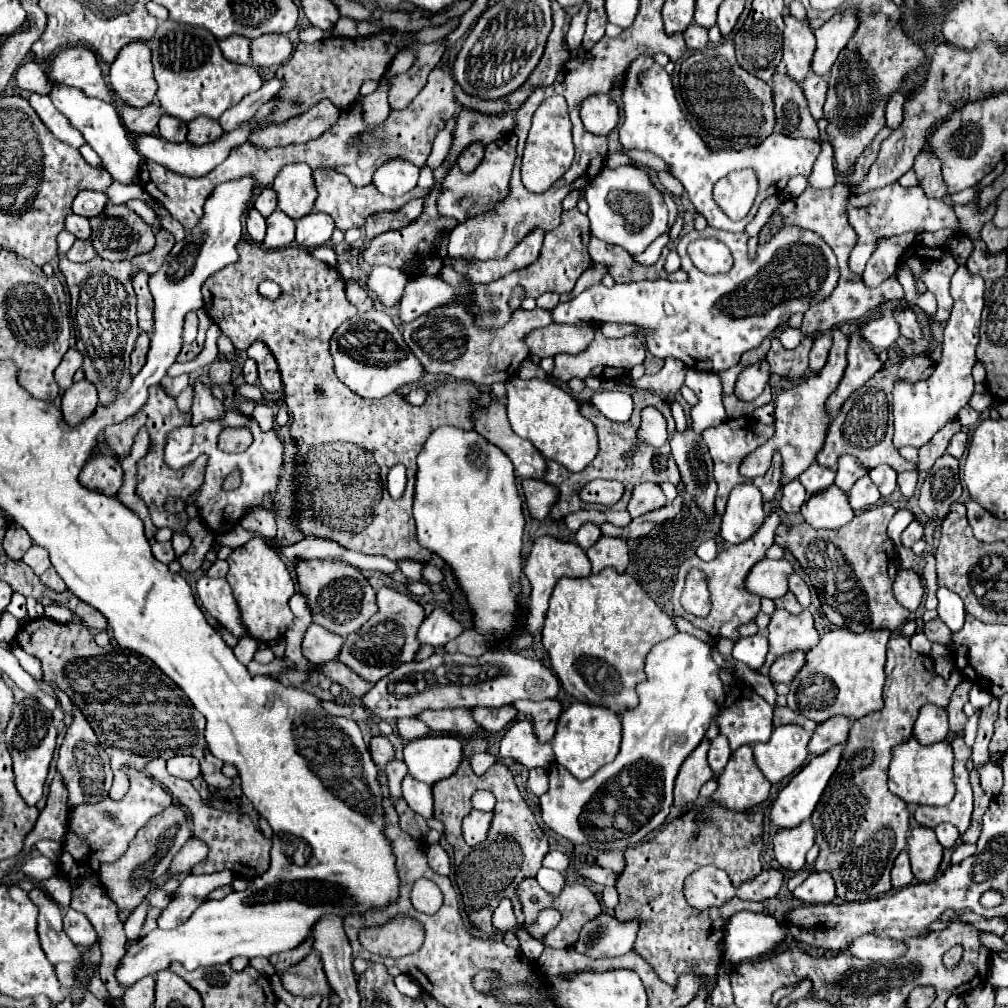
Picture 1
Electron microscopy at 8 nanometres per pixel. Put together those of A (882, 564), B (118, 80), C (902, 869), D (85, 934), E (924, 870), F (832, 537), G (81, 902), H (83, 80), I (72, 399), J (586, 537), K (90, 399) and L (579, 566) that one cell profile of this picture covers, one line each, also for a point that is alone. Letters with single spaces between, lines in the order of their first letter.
A F
B
C
D
E
G
H
I K
J
L

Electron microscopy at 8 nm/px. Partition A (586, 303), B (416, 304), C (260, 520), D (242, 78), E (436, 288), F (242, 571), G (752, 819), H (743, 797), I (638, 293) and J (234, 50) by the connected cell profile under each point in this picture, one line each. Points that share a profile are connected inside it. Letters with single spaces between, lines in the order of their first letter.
A I
B E
C
D
F
G
H
J

